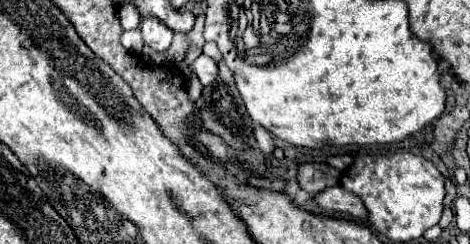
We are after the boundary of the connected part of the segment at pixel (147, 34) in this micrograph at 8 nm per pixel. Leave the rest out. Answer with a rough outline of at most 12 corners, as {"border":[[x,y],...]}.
{"border":[[147,16],[141,22],[143,40],[157,52],[165,52],[173,40],[161,20]]}

